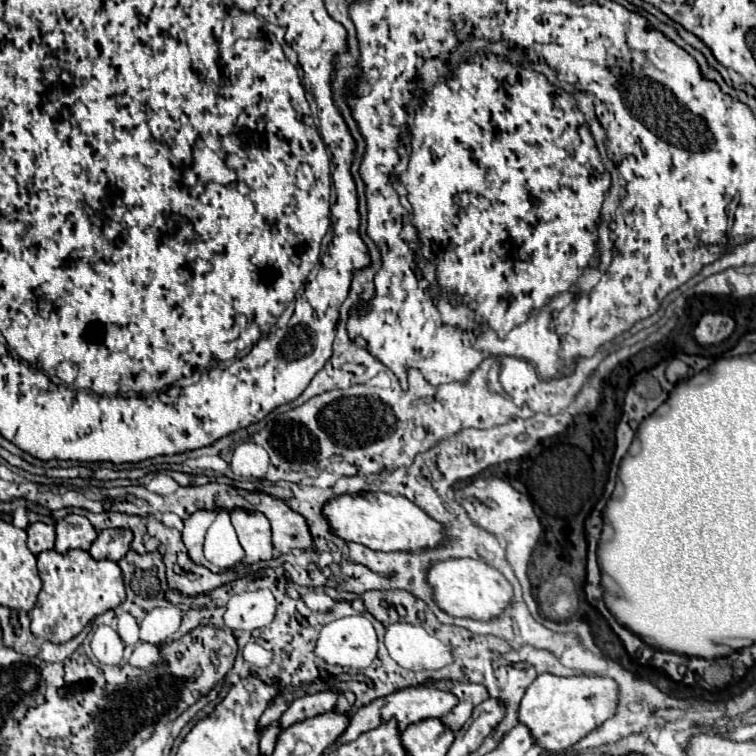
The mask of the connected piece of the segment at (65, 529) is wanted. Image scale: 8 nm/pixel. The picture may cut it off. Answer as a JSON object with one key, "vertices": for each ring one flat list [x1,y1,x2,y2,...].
{"vertices":[[67,515,55,523,55,529,57,529,55,549,59,553,63,553,67,549,85,549,87,551,93,545,93,541,97,539,95,527,83,515]]}

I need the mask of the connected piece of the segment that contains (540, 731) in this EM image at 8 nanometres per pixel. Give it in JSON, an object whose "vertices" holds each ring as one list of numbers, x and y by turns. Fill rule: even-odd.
{"vertices":[[539,675,525,691,519,707,519,723,525,723,545,751,563,751,601,727,619,707,619,685,611,677]]}

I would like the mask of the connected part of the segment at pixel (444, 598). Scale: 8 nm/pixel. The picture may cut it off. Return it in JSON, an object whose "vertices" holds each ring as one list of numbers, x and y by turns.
{"vertices":[[449,559,429,569,429,583,435,589,435,603,455,617,471,617,475,621,497,619,513,603,511,583,493,567,473,559]]}

